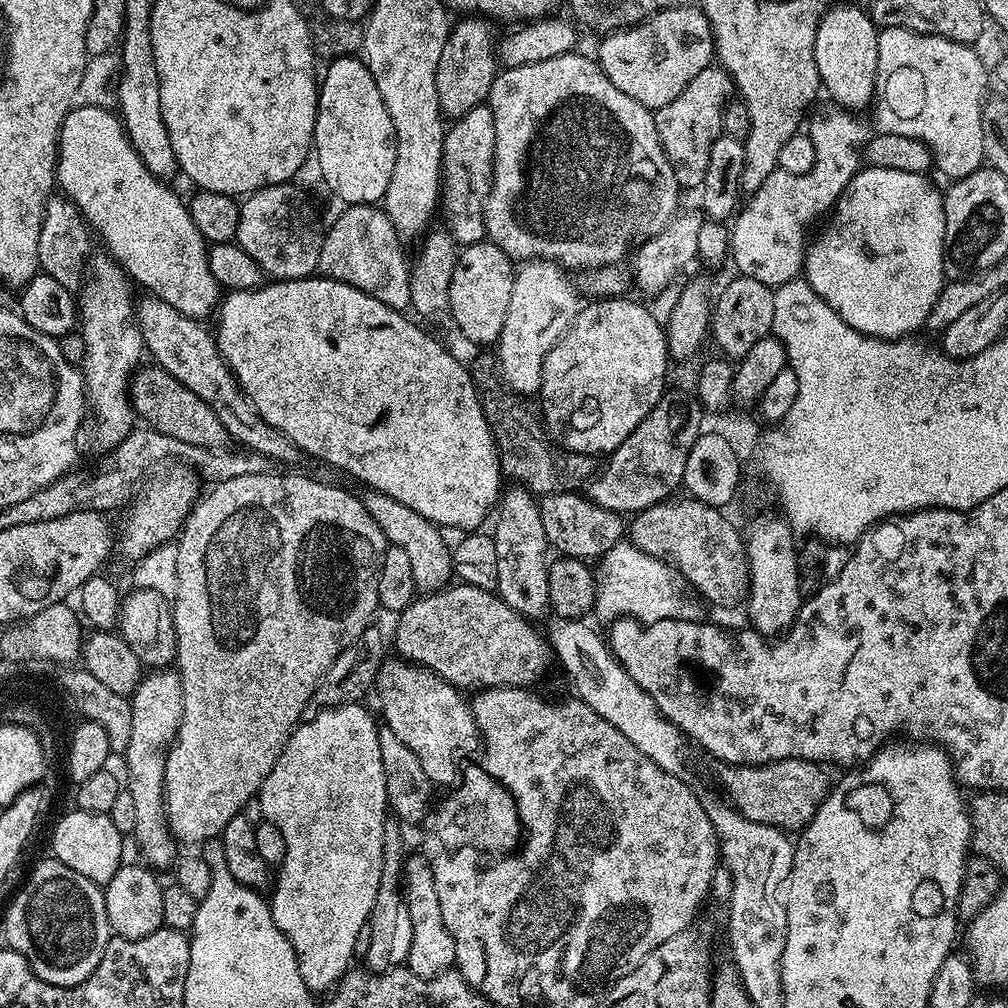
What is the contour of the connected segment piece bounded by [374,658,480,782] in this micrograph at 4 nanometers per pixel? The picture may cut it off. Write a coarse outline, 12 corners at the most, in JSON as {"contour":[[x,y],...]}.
{"contour":[[384,660],[383,723],[450,782],[480,729],[461,689]]}

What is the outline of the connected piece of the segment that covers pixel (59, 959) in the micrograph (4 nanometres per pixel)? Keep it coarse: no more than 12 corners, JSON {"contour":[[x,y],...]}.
{"contour":[[40,860],[4,916],[7,947],[81,984],[114,933],[103,887]]}

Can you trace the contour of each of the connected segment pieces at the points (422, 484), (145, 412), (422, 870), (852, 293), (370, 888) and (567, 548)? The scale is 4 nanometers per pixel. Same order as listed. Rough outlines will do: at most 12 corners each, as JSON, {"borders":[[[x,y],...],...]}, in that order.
{"borders":[[[327,278],[214,335],[305,457],[445,529],[502,495],[471,371]],[[158,366],[132,377],[133,413],[199,448],[227,449],[218,414]],[[424,854],[405,859],[413,931],[406,966],[437,976],[456,963],[454,938]],[[864,166],[803,279],[854,330],[916,334],[946,283],[944,197]],[[363,703],[297,724],[258,793],[272,917],[314,994],[353,963],[390,819]],[[587,495],[540,500],[546,538],[585,562],[621,543],[626,520]]]}

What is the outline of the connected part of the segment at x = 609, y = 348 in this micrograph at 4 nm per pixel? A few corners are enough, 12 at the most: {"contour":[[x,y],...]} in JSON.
{"contour":[[645,305],[581,307],[538,407],[569,452],[611,454],[666,391]]}

